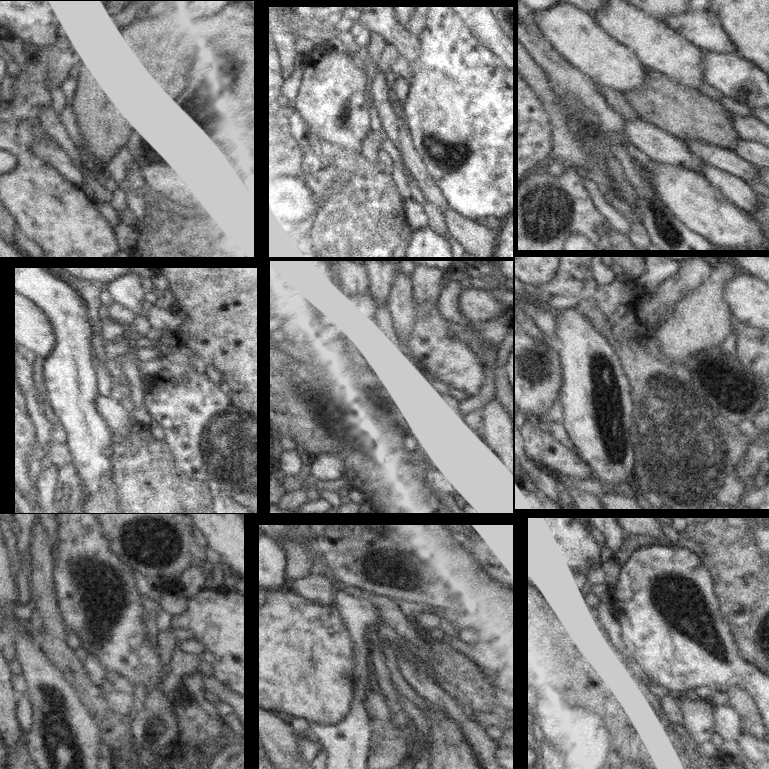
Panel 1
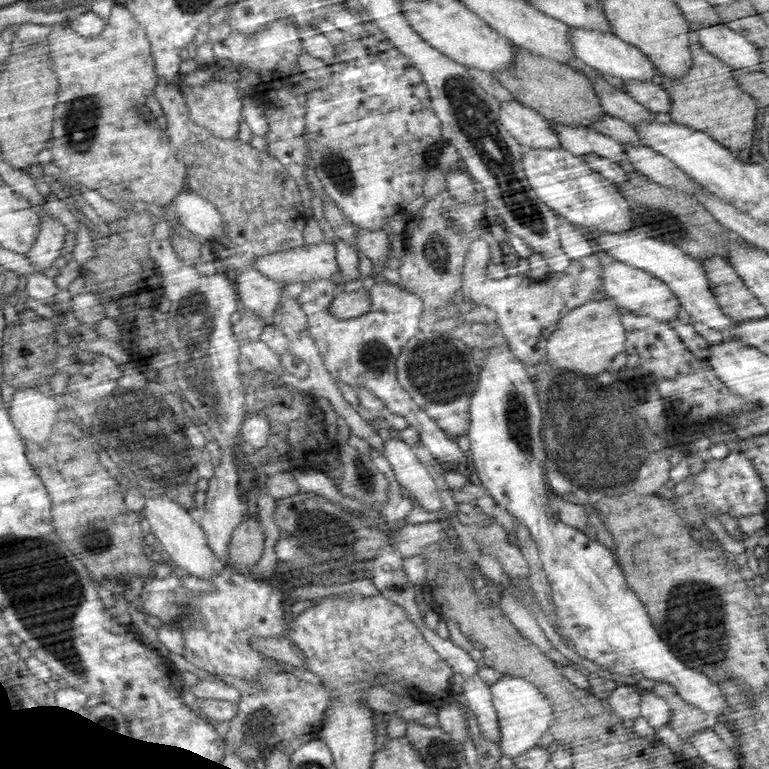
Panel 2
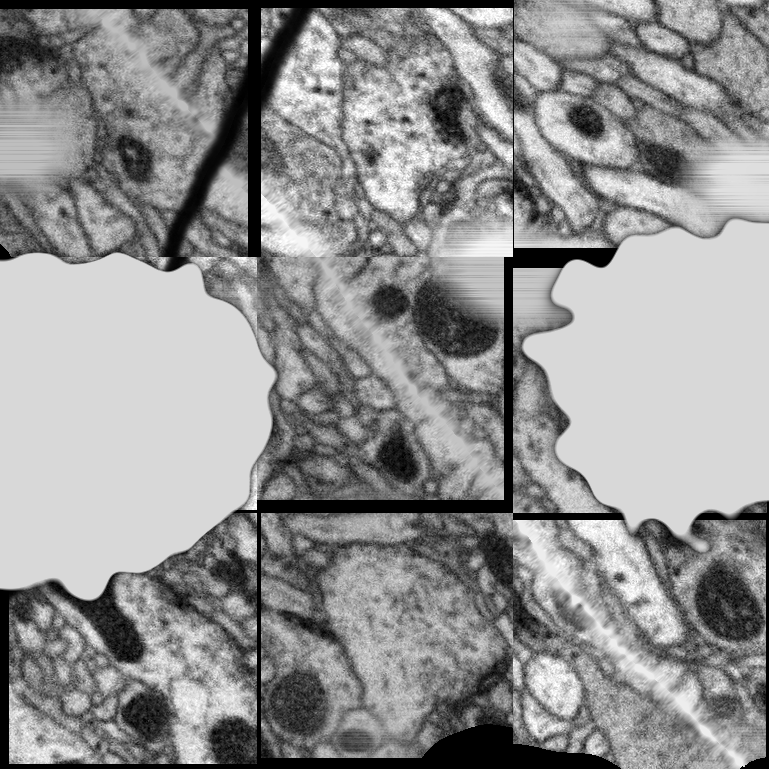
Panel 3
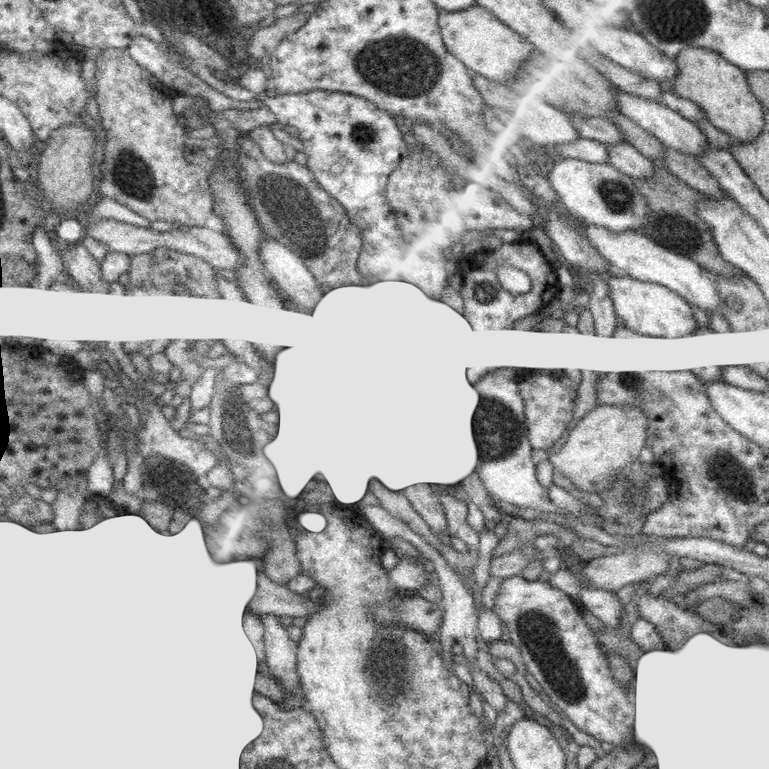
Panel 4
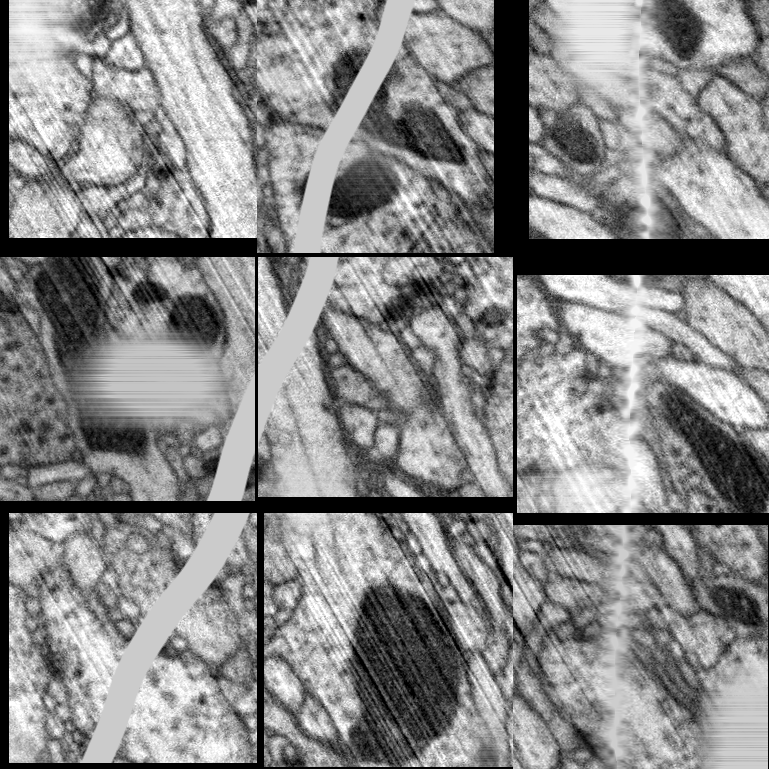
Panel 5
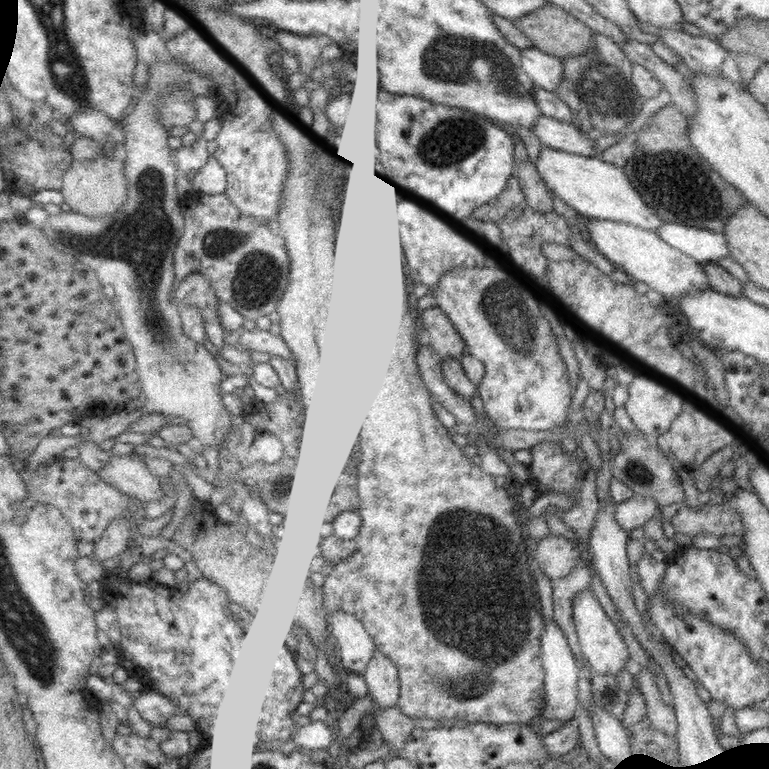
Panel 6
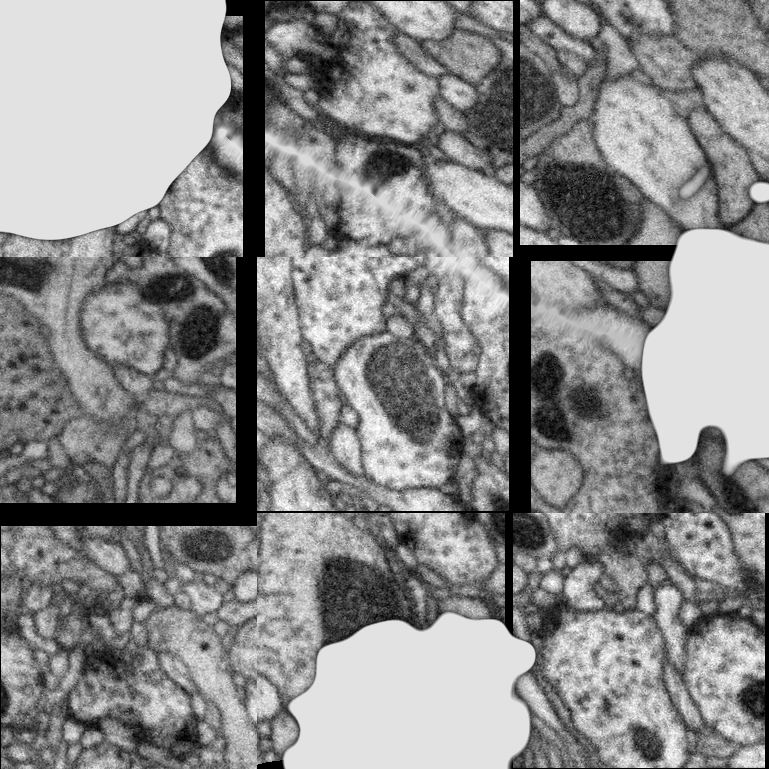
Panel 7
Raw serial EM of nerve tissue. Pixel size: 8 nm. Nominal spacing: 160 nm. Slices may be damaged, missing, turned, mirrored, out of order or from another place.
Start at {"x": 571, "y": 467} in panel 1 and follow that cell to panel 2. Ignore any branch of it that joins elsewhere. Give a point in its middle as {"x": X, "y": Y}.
{"x": 363, "y": 352}

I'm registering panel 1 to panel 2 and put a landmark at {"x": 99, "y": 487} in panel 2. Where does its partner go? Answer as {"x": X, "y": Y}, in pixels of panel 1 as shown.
{"x": 190, "y": 507}

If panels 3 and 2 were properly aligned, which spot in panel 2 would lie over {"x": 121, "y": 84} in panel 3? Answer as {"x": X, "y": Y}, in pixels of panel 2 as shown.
{"x": 69, "y": 86}

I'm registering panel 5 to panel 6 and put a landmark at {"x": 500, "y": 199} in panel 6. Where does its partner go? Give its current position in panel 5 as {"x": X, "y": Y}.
{"x": 423, "y": 246}

